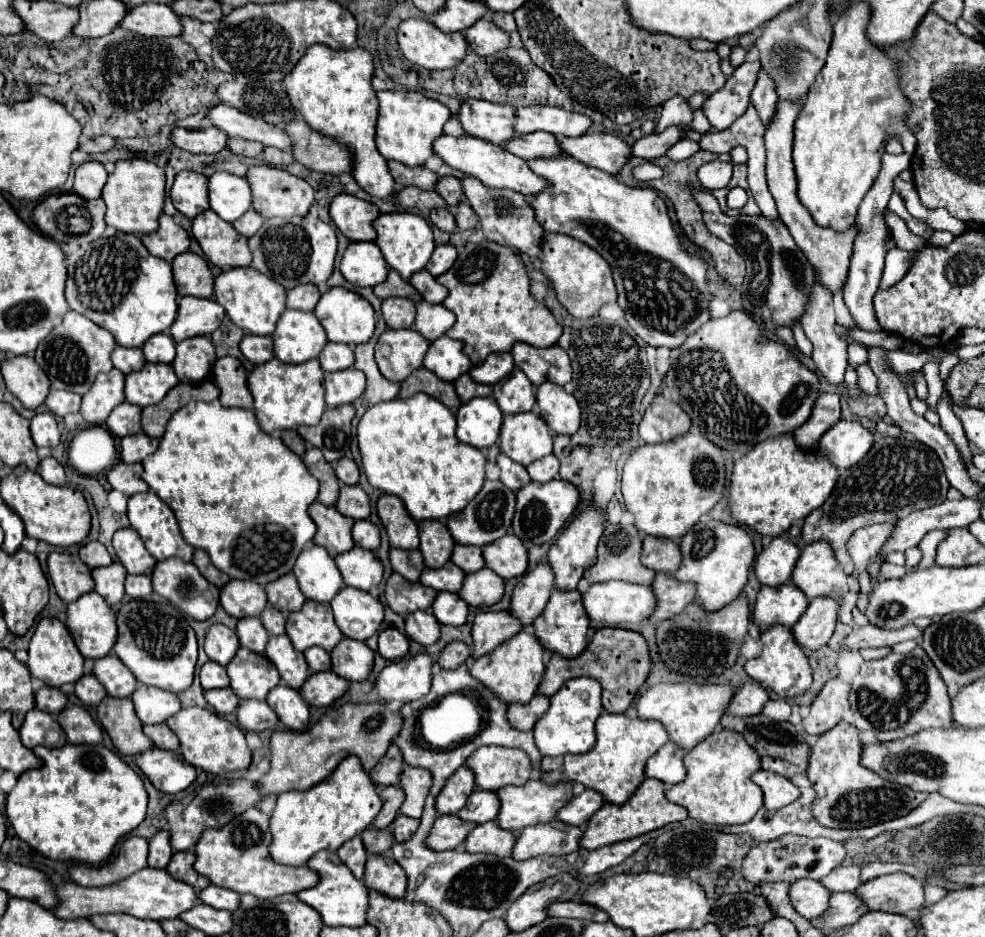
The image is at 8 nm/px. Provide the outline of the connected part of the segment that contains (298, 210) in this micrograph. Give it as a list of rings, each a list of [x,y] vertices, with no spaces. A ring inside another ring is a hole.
[[[267,164],[251,166],[249,172],[247,172],[247,180],[249,180],[251,190],[253,190],[253,208],[263,218],[305,216],[309,212],[309,206],[313,204],[313,188],[305,180],[289,174],[287,170],[273,168],[273,166],[267,166]]]

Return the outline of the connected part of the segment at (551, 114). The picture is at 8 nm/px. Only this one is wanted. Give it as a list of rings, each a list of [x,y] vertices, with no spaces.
[[[527,106],[517,108],[517,122],[515,134],[529,134],[529,132],[549,132],[557,138],[561,136],[581,136],[589,130],[591,120],[583,114],[573,114],[563,108],[553,106]]]

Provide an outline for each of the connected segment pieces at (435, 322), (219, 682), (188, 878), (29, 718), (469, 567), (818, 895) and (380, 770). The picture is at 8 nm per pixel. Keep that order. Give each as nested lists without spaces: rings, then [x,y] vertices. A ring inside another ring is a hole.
[[[425,300],[417,304],[415,330],[421,332],[427,340],[433,342],[435,338],[439,338],[435,334],[445,334],[453,324],[455,324],[455,314],[449,312],[443,304],[429,304]]]
[[[213,660],[205,662],[201,666],[201,686],[203,690],[213,690],[213,688],[227,688],[229,686],[229,676],[225,672],[225,668]]]
[[[175,852],[169,866],[167,866],[167,872],[173,874],[173,878],[189,884],[189,886],[197,886],[197,890],[203,890],[209,886],[209,880],[205,876],[199,876],[195,870],[193,870],[193,862],[195,862],[195,854],[193,852]]]
[[[33,708],[31,712],[27,712],[25,722],[19,730],[21,734],[21,742],[27,748],[35,748],[35,746],[63,746],[65,740],[65,732],[61,730],[61,726],[51,718],[51,714]]]
[[[455,544],[453,556],[451,560],[463,570],[463,572],[477,572],[485,566],[483,560],[483,548],[479,546],[463,546],[463,544]]]
[[[797,880],[789,888],[793,908],[807,920],[819,918],[829,906],[829,890],[817,880]]]
[[[391,744],[389,750],[385,752],[385,756],[381,758],[381,762],[377,762],[377,772],[373,768],[369,772],[369,776],[371,776],[373,782],[377,782],[377,786],[397,786],[399,774],[401,774],[401,766],[403,766],[401,752],[397,750],[395,744]]]

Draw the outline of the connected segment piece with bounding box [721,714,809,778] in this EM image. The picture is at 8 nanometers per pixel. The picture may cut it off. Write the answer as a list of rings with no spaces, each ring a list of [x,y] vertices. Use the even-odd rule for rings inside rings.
[[[723,714],[721,726],[729,728],[733,732],[739,732],[749,742],[749,746],[761,758],[761,770],[783,774],[785,778],[793,778],[795,774],[807,772],[809,746],[805,744],[799,730],[791,722],[775,722],[775,720],[769,720],[769,718],[761,716],[761,714],[747,716],[747,718],[737,718],[737,716],[731,716],[731,714]]]

